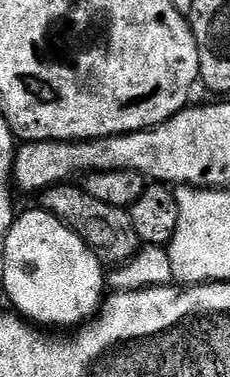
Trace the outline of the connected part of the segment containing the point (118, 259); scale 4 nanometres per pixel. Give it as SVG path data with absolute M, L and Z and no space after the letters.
M71 181L58 183L56 187L48 187L42 192L41 199L43 199L42 210L48 215L57 216L70 231L83 238L104 264L125 263L138 253L141 244L137 237L137 229L133 229L130 210L105 205L105 201L89 197L89 193L83 190L82 186Z

